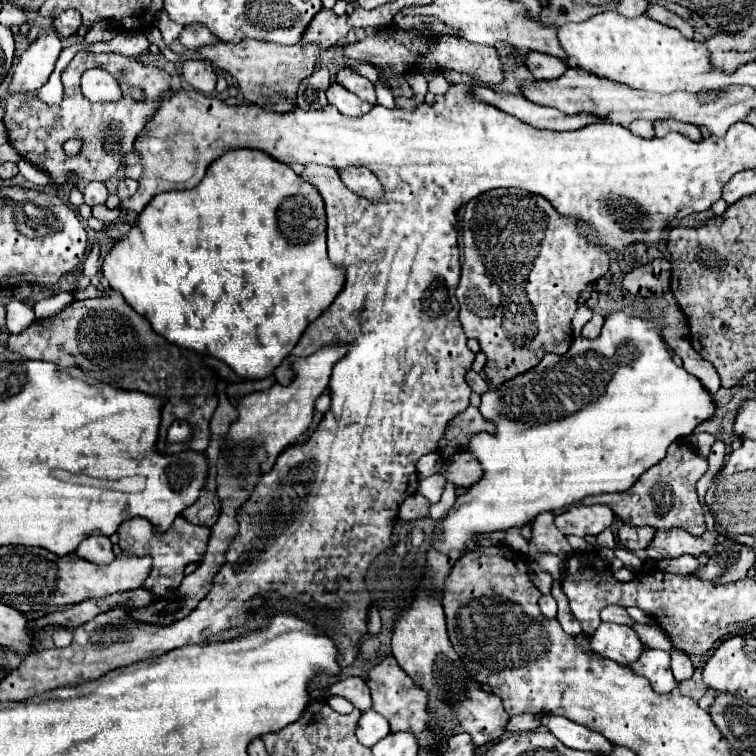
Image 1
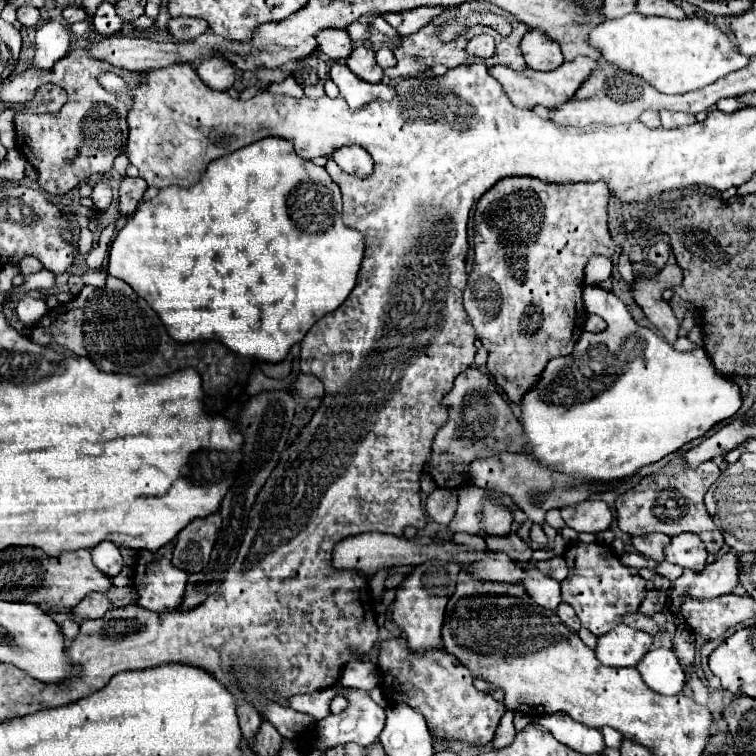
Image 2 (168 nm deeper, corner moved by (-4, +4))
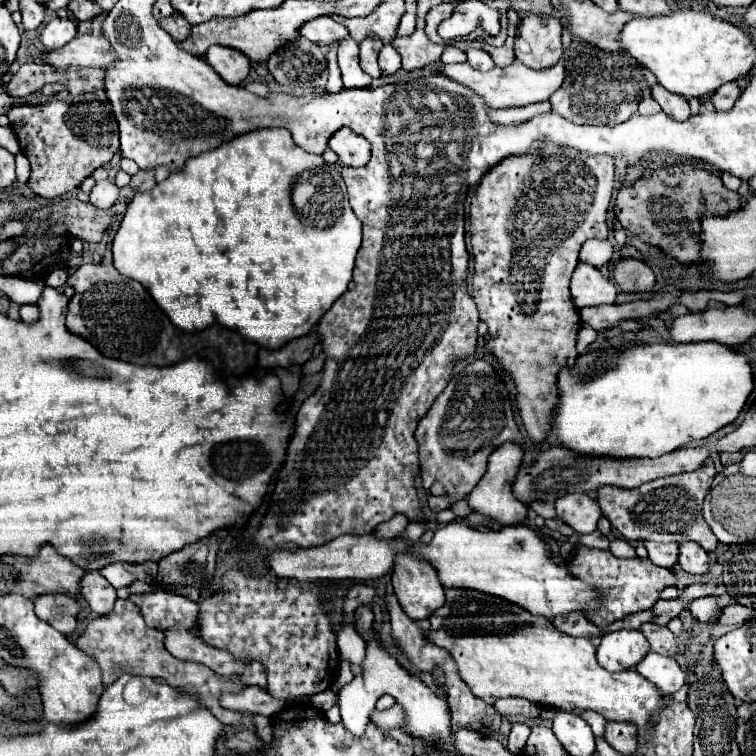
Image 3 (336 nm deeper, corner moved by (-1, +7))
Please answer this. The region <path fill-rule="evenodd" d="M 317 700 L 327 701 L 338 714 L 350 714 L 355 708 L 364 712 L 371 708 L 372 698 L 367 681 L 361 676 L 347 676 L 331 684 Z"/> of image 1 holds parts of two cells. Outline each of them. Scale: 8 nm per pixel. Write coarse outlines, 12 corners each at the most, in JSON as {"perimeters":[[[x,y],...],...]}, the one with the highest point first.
{"perimeters":[[[349,675],[317,700],[346,699],[361,712],[373,703],[367,681]],[[340,696],[330,697],[327,704],[342,715],[355,709],[351,702]]]}

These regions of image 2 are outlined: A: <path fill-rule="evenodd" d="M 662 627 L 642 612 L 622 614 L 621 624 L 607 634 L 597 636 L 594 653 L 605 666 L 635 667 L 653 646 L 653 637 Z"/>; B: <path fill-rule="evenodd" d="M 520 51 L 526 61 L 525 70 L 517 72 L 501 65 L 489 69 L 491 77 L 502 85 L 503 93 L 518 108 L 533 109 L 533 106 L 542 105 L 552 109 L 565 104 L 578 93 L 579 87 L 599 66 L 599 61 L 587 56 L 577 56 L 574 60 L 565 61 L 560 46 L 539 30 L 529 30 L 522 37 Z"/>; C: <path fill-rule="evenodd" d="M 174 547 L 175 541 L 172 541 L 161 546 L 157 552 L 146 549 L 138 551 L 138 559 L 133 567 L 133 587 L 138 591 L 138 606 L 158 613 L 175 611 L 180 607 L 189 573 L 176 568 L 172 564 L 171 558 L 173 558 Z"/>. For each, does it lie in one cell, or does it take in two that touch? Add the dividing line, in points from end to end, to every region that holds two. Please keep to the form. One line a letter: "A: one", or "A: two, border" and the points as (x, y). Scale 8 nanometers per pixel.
A: two, border (621, 624), (625, 623), (646, 631), (652, 637)
B: two, border (564, 60), (558, 67), (550, 71), (534, 70), (527, 67)
C: one

